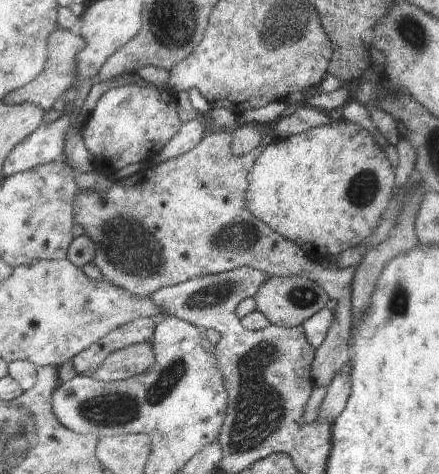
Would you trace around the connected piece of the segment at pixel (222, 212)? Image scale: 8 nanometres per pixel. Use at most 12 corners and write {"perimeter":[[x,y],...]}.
{"perimeter":[[210,129],[74,222],[137,297],[242,266],[336,300],[314,388],[349,369],[356,268],[324,268],[248,210],[245,155]]}

